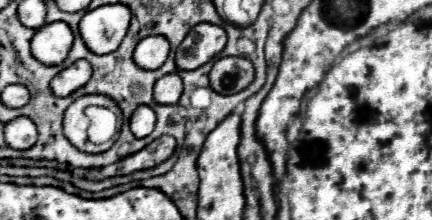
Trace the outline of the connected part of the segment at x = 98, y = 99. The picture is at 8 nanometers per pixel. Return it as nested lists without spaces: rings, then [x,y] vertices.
[[[100,94],[82,96],[82,98],[74,100],[74,102],[68,106],[68,110],[66,110],[66,114],[64,114],[64,136],[70,140],[70,144],[72,144],[76,150],[86,152],[86,154],[106,152],[106,150],[114,144],[114,140],[110,140],[110,142],[106,142],[106,144],[98,144],[98,146],[92,144],[92,142],[88,142],[86,130],[88,130],[88,122],[90,122],[90,120],[86,118],[84,108],[86,108],[86,106],[92,106],[92,104],[104,106],[104,108],[108,108],[108,110],[114,110],[116,114],[122,114],[120,108],[116,106],[116,102],[114,102],[112,98],[100,96]]]

